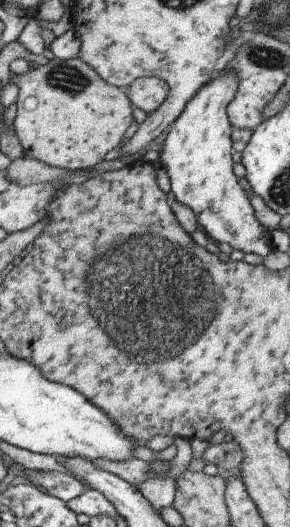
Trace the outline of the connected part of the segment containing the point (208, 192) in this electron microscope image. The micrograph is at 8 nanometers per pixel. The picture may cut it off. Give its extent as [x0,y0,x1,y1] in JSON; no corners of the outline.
[159,68,273,257]

